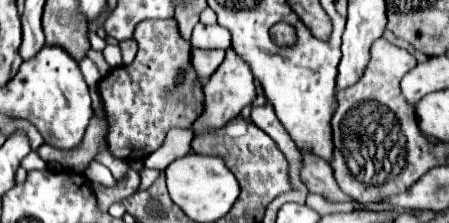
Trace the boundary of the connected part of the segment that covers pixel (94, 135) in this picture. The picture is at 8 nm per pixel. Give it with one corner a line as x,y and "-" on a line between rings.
94,115
90,119
90,127
86,129
86,135
78,147
74,147
70,151
62,151
62,149
56,149
50,145
42,145
38,149
38,155
46,163
52,163
52,161
60,163
66,171
84,171
86,165
98,155
102,131
104,131
104,123
98,115

